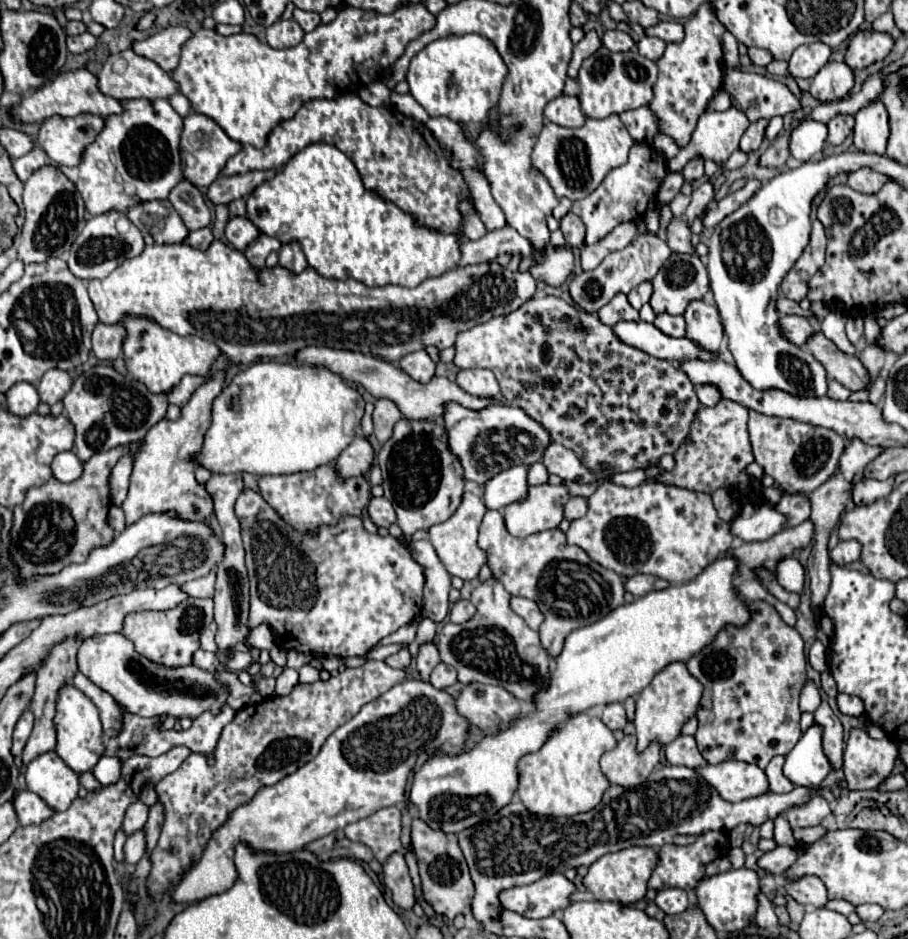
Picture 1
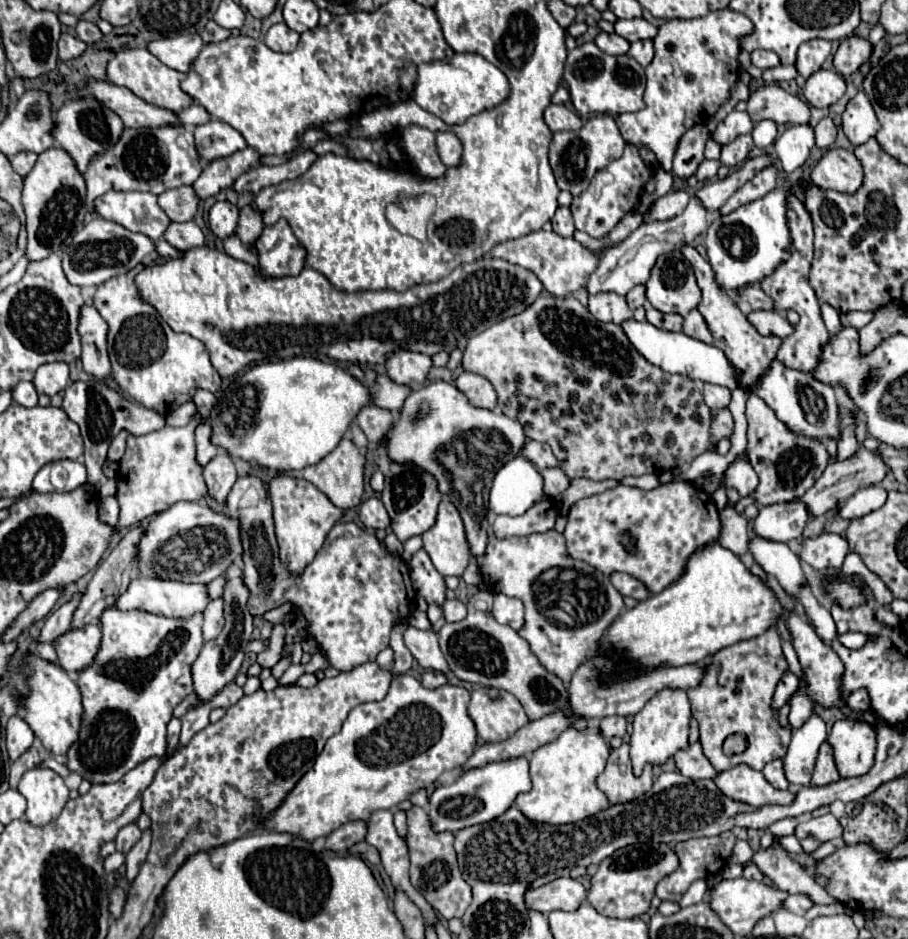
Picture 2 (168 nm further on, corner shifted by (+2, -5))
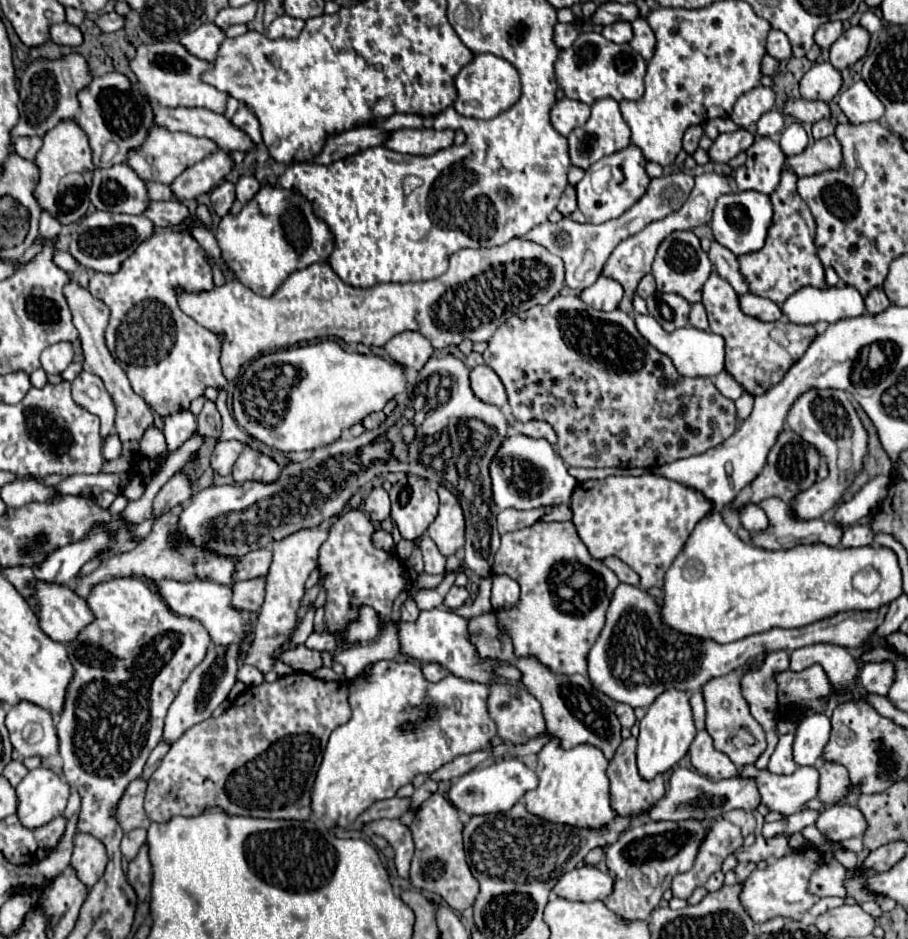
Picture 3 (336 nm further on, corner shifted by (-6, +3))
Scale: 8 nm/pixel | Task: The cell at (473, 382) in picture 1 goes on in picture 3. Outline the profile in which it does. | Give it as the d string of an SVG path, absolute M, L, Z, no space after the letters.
M475 366L469 378L471 378L471 390L479 400L493 406L503 406L507 402L505 388L499 376L489 366Z

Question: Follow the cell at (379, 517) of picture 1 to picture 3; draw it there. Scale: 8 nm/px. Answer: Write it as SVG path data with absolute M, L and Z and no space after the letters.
M373 488L369 498L363 504L363 510L369 514L369 518L373 522L383 522L387 518L391 518L391 502L389 502L389 494L383 488Z

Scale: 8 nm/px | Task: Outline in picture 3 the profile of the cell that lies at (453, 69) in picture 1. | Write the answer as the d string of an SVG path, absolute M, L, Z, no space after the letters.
M477 54L467 66L461 68L461 72L455 78L455 90L457 98L453 102L453 108L463 116L483 118L489 120L497 116L499 112L513 106L521 96L521 82L517 70L503 58L495 54Z

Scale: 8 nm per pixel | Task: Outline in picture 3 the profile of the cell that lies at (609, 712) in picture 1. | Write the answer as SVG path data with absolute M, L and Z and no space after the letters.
M617 704L615 706L615 714L617 714L621 726L625 726L625 728L631 728L637 722L635 720L635 714L633 714L633 708L627 706L627 704Z

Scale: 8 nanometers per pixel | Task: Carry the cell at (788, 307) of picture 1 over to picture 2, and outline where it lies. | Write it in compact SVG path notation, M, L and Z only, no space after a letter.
M757 284L743 286L735 292L737 292L737 305L745 316L753 310L759 310L759 308L773 310L773 302L769 302L769 298L765 298L765 292Z

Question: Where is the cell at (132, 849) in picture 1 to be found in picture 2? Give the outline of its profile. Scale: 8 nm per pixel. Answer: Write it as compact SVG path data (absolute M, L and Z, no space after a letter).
M115 852L115 854L107 856L107 858L103 858L103 870L105 870L105 874L115 872L123 862L125 862L125 854L121 854L121 852Z

